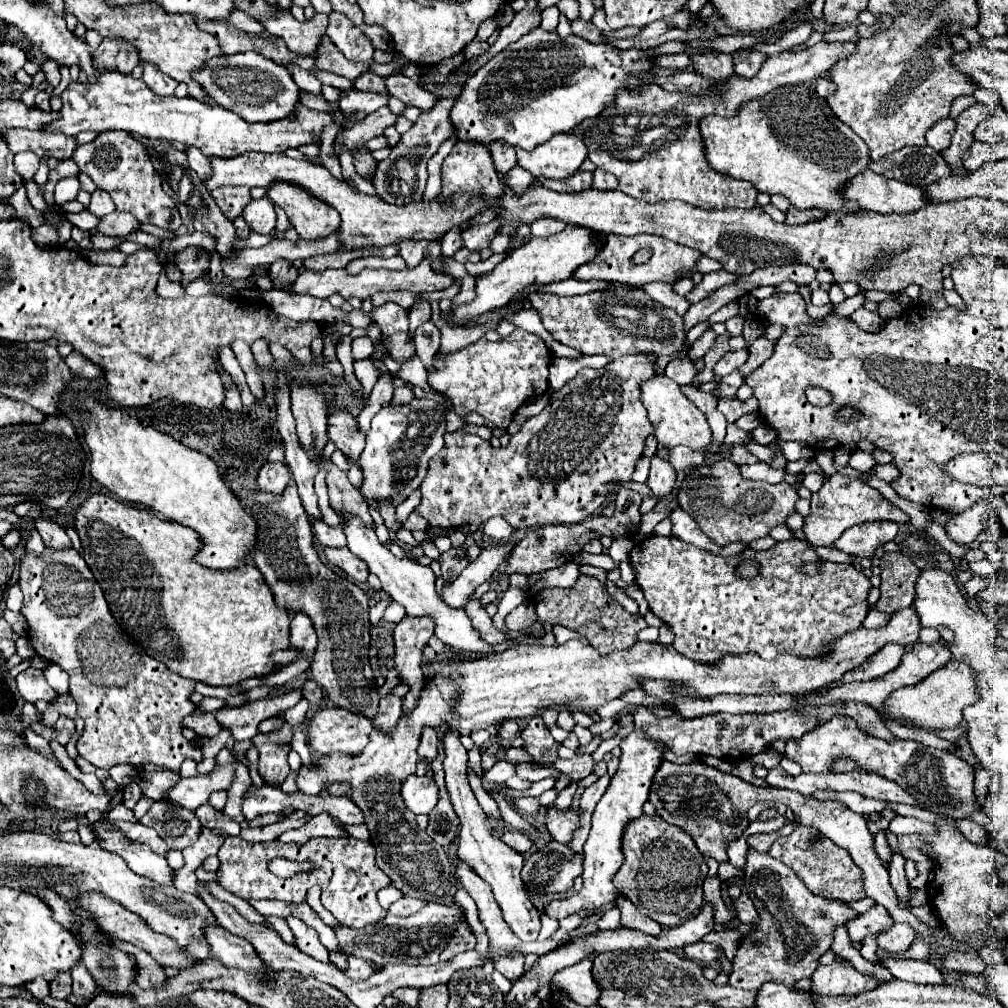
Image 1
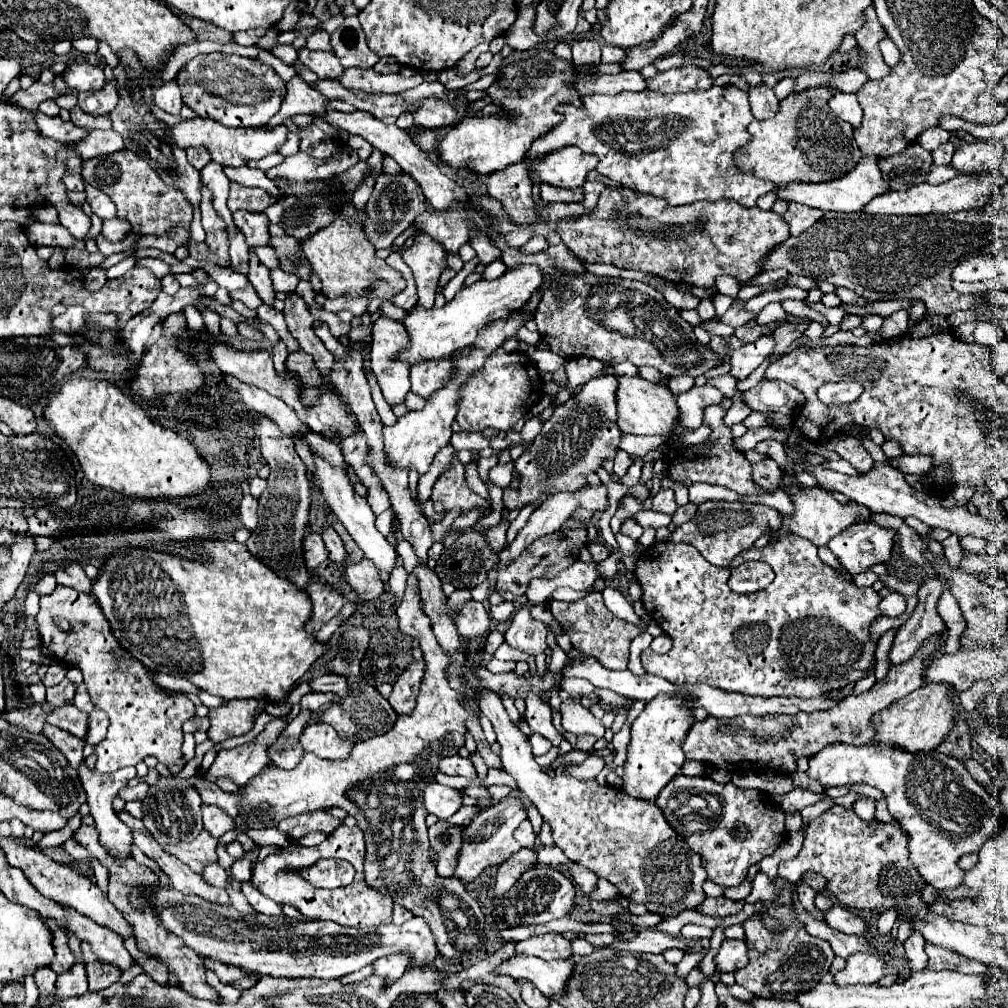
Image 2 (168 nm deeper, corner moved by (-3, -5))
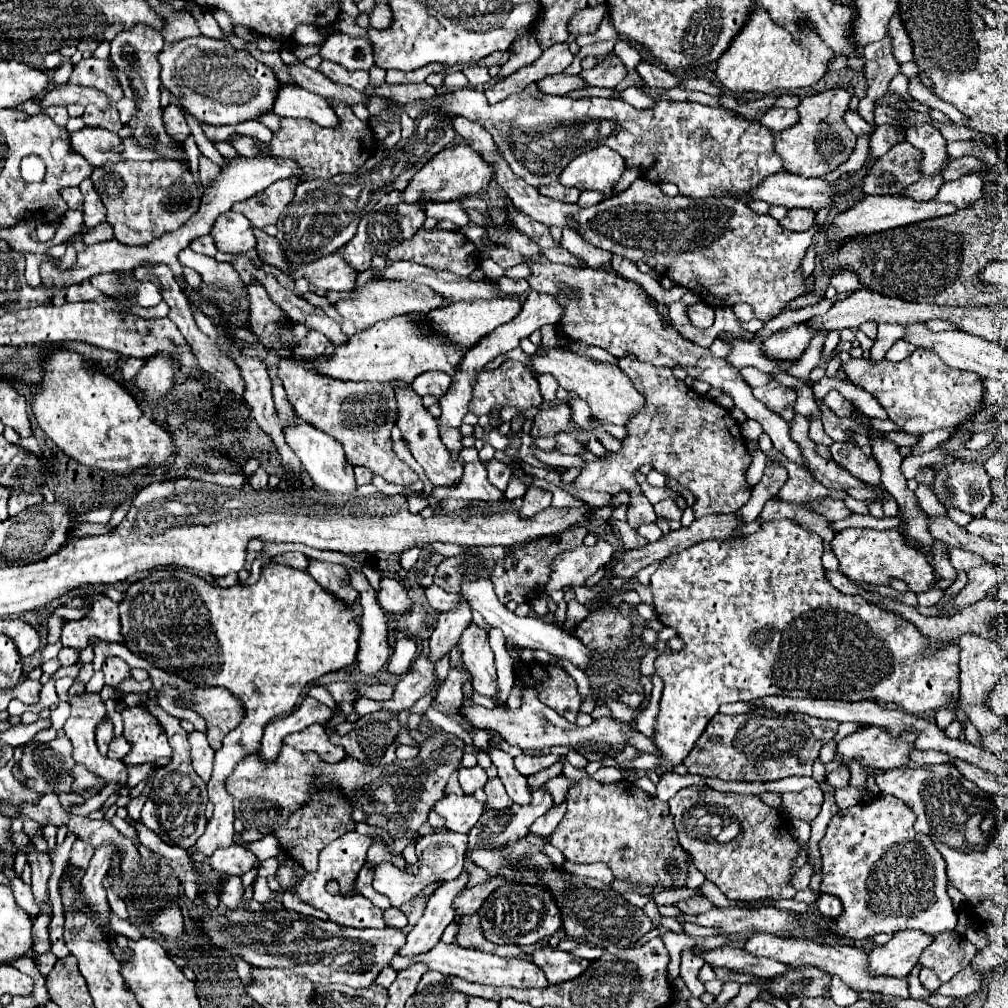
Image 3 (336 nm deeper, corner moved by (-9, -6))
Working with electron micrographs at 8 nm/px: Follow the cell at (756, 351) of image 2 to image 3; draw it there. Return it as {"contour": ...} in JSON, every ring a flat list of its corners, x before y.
{"contour":[[800,323,782,331,776,331,770,339,764,341,764,349,774,359,800,359,808,349,810,339,818,333,818,329,808,323]]}

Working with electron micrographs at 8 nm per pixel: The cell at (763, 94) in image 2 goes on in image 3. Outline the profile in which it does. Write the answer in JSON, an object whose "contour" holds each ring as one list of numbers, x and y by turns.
{"contour":[[770,109,768,113,762,115,760,121,772,131,786,131,786,127,794,127,794,123,798,121,798,111,796,109]]}

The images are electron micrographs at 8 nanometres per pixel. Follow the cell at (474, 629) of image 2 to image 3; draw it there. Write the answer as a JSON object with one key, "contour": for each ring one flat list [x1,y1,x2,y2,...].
{"contour":[[436,585,426,587,424,595,426,595,426,601,430,603,430,607,432,607,434,611,438,611,438,613,450,611,450,609,454,607,456,599,458,599,458,593,444,593,444,591,438,589]]}

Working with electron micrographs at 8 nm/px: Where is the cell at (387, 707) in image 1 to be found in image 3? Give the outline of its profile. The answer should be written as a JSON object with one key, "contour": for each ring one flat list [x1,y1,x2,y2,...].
{"contour":[[460,601,452,611,440,613,438,625,430,637,430,647,428,647,428,655,432,661,438,661,440,655,448,653,458,643,470,619,472,619,472,613,470,613,468,601]]}

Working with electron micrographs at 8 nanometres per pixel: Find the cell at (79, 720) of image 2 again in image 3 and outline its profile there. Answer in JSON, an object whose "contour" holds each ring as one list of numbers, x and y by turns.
{"contour":[[102,719,98,729,96,729,96,743,98,743,98,749,100,753,106,757,106,751,108,751,108,743,114,739,114,727,112,727,112,721,110,719]]}

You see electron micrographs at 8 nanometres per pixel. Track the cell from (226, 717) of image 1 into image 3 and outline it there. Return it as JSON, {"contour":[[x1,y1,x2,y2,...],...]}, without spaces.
{"contour":[[194,687,180,695,192,701,192,711,196,711,206,721,206,737,214,751,222,747,222,739,230,729,234,729,242,717,242,703,224,687]]}

